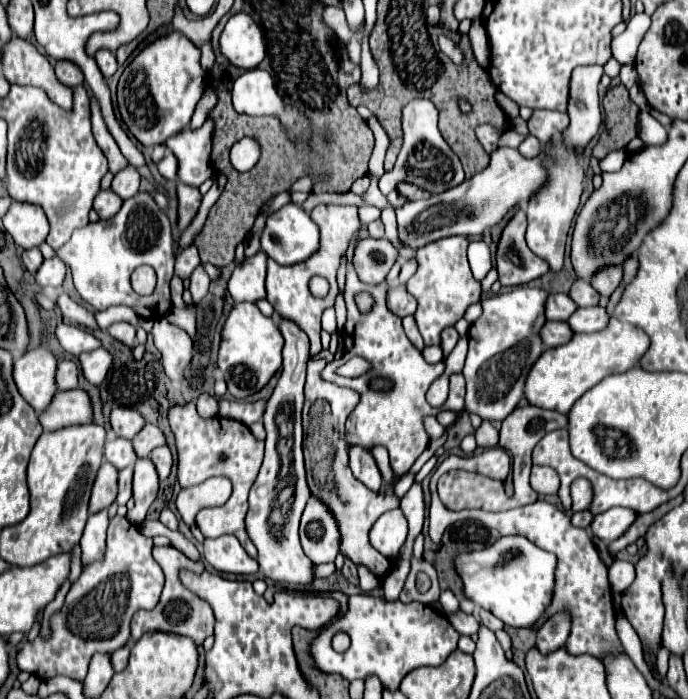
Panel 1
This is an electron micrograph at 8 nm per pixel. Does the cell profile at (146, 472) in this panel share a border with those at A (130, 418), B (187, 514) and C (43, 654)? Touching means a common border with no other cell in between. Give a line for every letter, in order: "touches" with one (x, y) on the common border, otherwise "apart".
A: apart
B: apart
C: touches (131, 521)

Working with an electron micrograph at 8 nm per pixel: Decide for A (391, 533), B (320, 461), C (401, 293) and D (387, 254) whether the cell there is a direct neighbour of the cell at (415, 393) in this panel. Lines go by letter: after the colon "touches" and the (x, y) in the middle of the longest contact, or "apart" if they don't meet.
A: apart
B: touches (349, 414)
C: touches (389, 307)
D: touches (366, 282)

